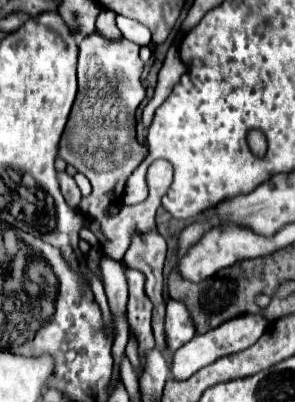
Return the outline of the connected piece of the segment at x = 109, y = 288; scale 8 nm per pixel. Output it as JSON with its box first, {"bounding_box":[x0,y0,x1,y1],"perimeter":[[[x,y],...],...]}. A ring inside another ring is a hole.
{"bounding_box":[98,257,129,367],"perimeter":[[[102,257],[98,263],[98,271],[100,271],[100,281],[104,285],[106,297],[108,297],[108,305],[110,311],[114,315],[116,326],[116,337],[114,340],[114,361],[116,367],[120,367],[120,359],[122,359],[122,351],[126,347],[129,339],[129,325],[127,322],[127,303],[128,303],[128,279],[124,275],[124,269],[120,263]]]}

